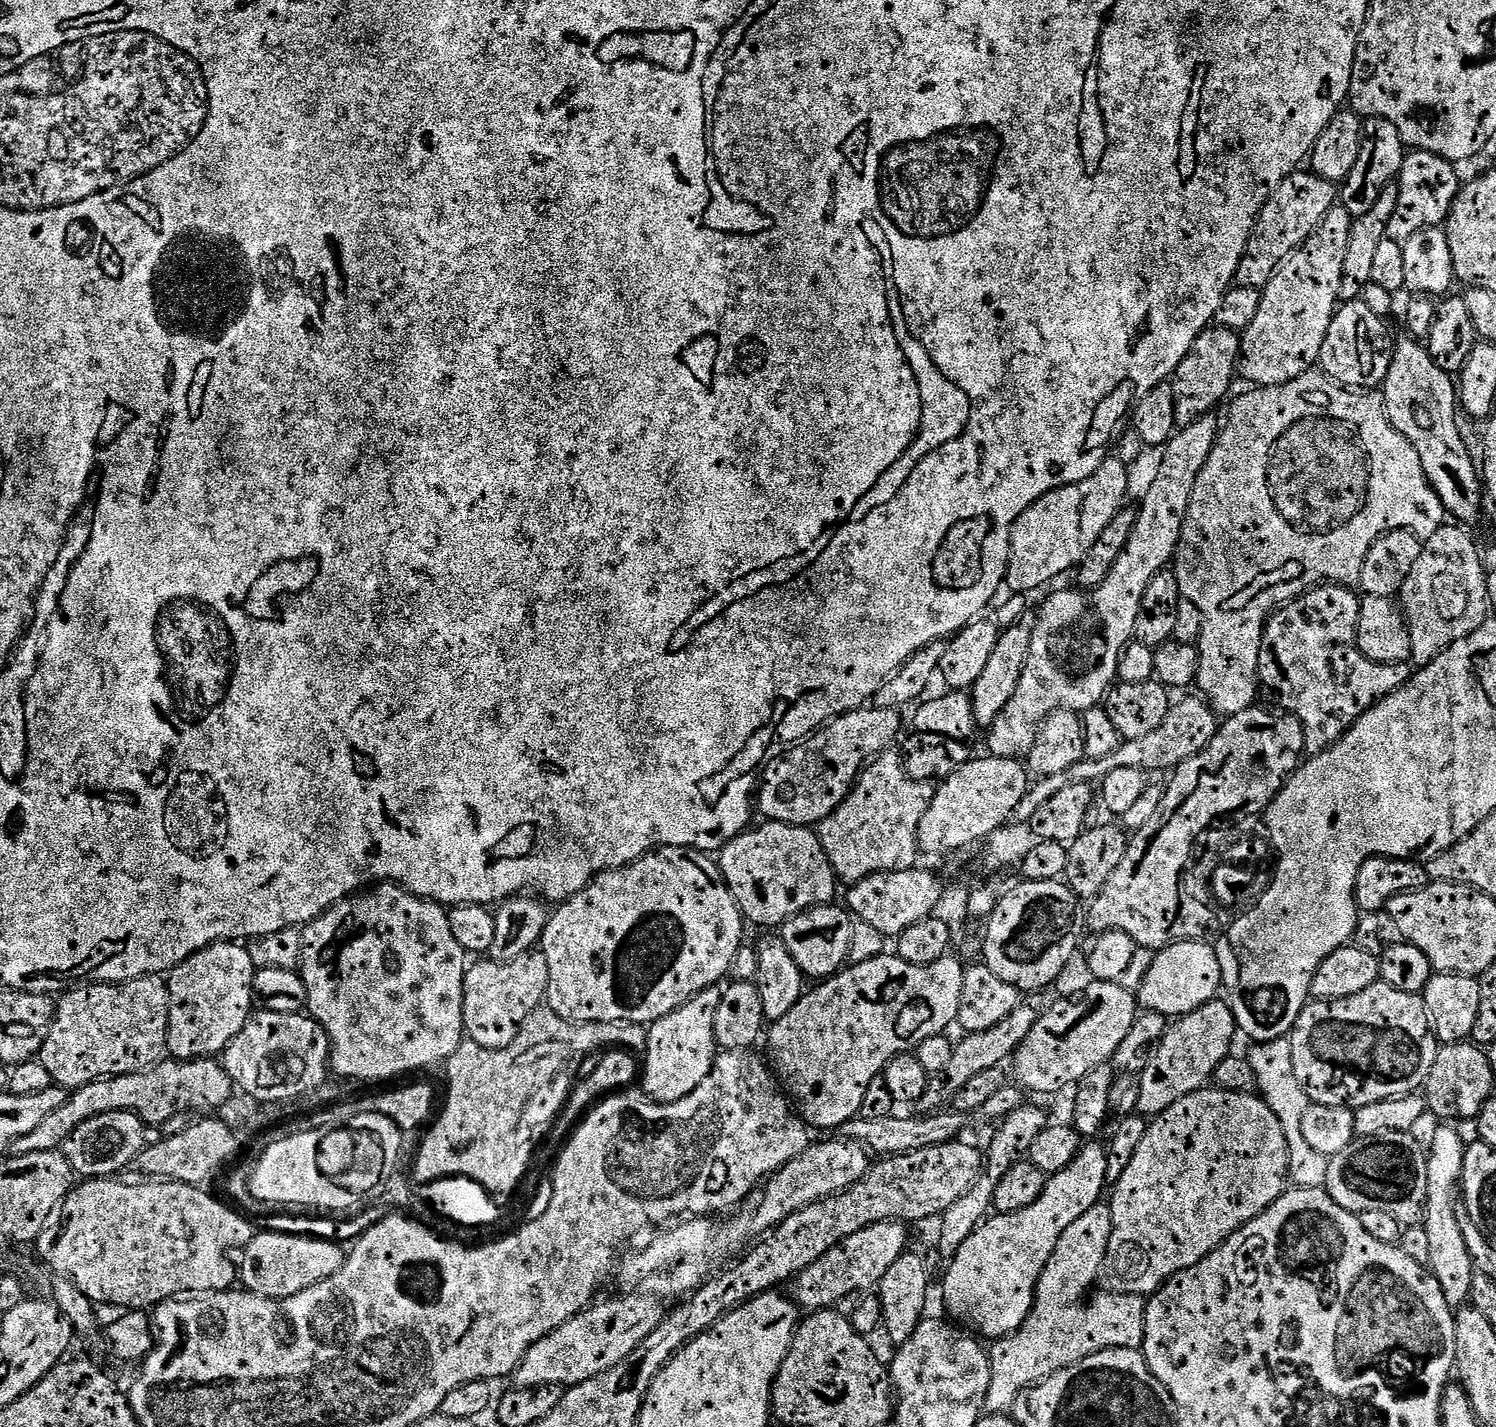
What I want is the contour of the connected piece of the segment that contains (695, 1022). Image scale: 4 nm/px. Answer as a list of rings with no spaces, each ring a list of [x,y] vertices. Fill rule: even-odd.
[[[710,987],[650,1025],[644,1060],[642,1056],[642,1091],[645,1096],[657,1104],[673,1104],[702,1086],[718,1055],[714,1018],[721,995],[719,987]]]

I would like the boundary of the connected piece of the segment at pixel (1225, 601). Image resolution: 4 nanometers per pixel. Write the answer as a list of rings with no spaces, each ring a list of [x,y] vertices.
[[[1312,371],[1273,388],[1253,387],[1248,391],[1252,392],[1238,397],[1234,408],[1229,410],[1228,414],[1232,420],[1228,432],[1226,435],[1224,433],[1221,435],[1214,451],[1210,454],[1210,458],[1202,466],[1202,470],[1194,482],[1192,500],[1188,503],[1180,544],[1176,547],[1174,557],[1174,571],[1181,597],[1187,603],[1189,600],[1202,614],[1200,638],[1196,640],[1199,655],[1196,686],[1200,688],[1198,689],[1199,693],[1209,700],[1213,709],[1224,716],[1245,711],[1253,707],[1257,701],[1255,700],[1256,694],[1260,692],[1259,654],[1263,642],[1264,627],[1270,617],[1270,609],[1293,601],[1301,594],[1308,592],[1309,589],[1325,582],[1348,586],[1359,581],[1360,571],[1370,546],[1374,546],[1376,539],[1385,536],[1387,532],[1404,528],[1408,532],[1413,532],[1415,536],[1429,538],[1446,524],[1444,503],[1440,501],[1438,494],[1432,489],[1432,483],[1428,480],[1426,470],[1422,468],[1422,458],[1418,456],[1418,450],[1388,421],[1383,399],[1379,395],[1355,396],[1351,392],[1342,392],[1340,388],[1333,387],[1333,384],[1328,383],[1328,380],[1323,379],[1321,375],[1315,375]]]

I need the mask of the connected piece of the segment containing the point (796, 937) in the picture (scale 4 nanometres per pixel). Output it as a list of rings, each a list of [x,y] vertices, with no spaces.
[[[838,904],[820,905],[808,908],[786,921],[782,925],[782,939],[784,945],[790,950],[794,962],[803,970],[805,977],[820,976],[816,978],[831,978],[845,967],[844,959],[852,948],[856,934],[856,922],[852,914],[845,907]]]

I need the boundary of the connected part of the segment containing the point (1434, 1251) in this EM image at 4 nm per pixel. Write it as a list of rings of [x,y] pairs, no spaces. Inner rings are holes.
[[[1440,1126],[1440,1129],[1432,1136],[1432,1152],[1427,1153],[1428,1157],[1428,1197],[1424,1203],[1424,1214],[1422,1229],[1424,1236],[1428,1239],[1428,1260],[1427,1267],[1435,1276],[1438,1286],[1442,1286],[1442,1294],[1446,1294],[1446,1302],[1453,1306],[1464,1306],[1469,1303],[1472,1294],[1472,1278],[1474,1269],[1470,1250],[1466,1248],[1466,1238],[1464,1237],[1464,1224],[1456,1217],[1456,1200],[1462,1196],[1462,1181],[1464,1178],[1464,1153],[1466,1151],[1466,1140],[1460,1137],[1460,1132],[1456,1126]]]

